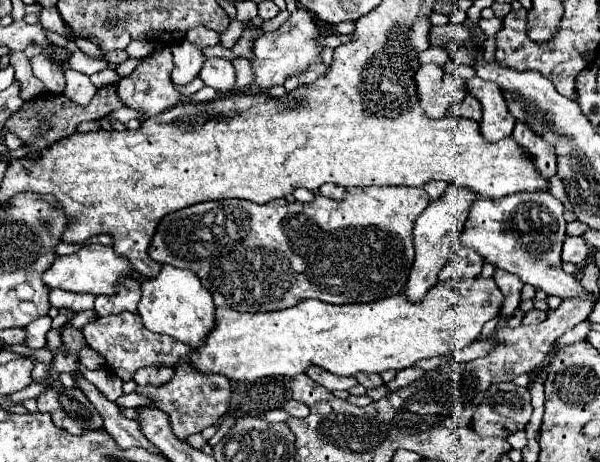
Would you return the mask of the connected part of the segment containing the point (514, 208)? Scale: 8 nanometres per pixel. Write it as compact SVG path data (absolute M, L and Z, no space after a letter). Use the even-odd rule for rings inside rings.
M549 191L513 193L503 199L477 199L463 229L463 245L481 253L491 265L519 275L525 283L541 287L561 299L579 297L583 287L561 269L561 243L565 239L563 203Z

